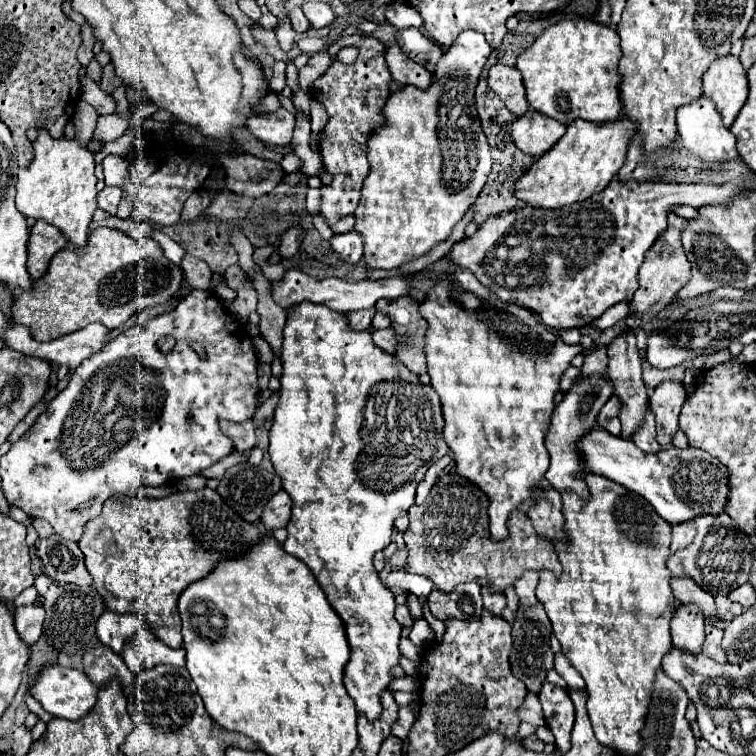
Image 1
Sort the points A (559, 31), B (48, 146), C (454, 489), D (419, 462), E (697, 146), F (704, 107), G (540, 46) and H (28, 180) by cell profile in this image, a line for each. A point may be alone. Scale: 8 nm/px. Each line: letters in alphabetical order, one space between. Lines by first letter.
A G
B H
C
D
E F

